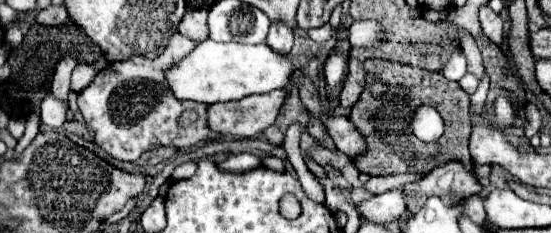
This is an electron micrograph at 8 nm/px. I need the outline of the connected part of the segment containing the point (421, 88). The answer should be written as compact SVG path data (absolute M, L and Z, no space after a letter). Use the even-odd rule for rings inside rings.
M368 58L366 62L372 64L372 70L366 70L366 88L360 94L358 102L352 106L350 122L364 134L368 142L366 154L358 156L354 160L356 168L360 172L366 172L368 176L388 176L388 174L400 174L400 172L414 172L414 174L428 174L436 166L442 166L446 162L458 160L468 170L472 170L472 160L468 152L468 140L472 130L472 116L470 116L470 98L464 94L464 90L442 76L442 72L426 72L422 68L414 66L402 66L396 62L384 62L378 58ZM380 70L396 70L396 82L390 82L388 92L382 98L372 98L370 84L374 78L380 78ZM418 106L432 106L440 112L444 118L444 134L436 142L422 142L418 140L410 130L410 118Z

